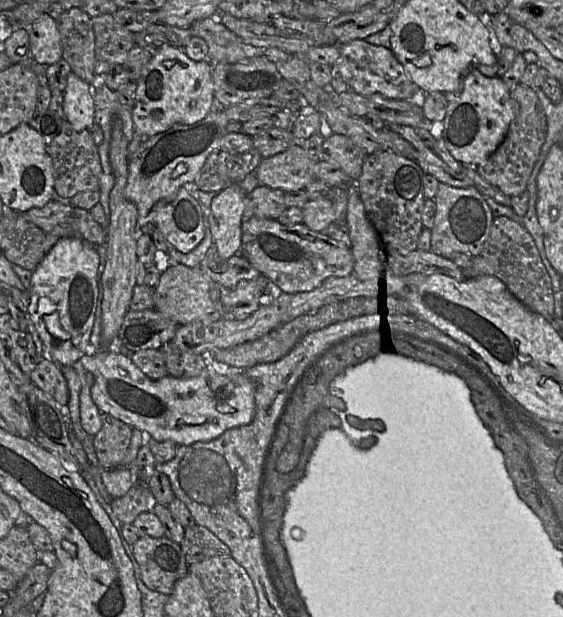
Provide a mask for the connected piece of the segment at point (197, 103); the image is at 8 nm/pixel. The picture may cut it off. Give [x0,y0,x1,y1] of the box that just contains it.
[131,47,215,138]

